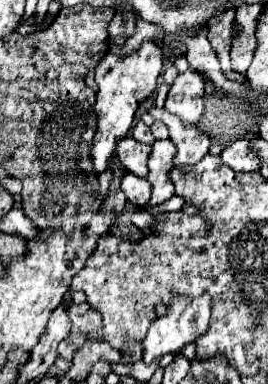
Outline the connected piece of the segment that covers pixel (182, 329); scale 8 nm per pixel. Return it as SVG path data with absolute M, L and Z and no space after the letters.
M203 295L199 299L181 299L181 297L175 297L167 309L171 309L165 317L157 317L149 331L147 331L147 337L143 341L143 361L149 365L151 361L163 357L165 353L177 353L183 345L195 341L199 335L203 335L207 331L207 325L209 325L209 315L211 315L211 299L209 295Z

